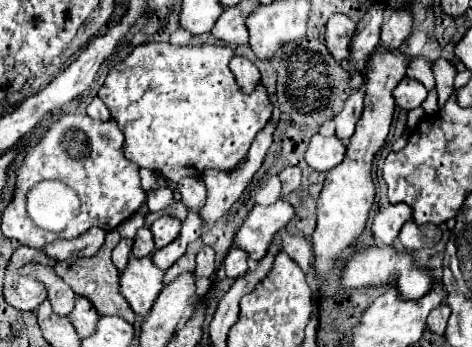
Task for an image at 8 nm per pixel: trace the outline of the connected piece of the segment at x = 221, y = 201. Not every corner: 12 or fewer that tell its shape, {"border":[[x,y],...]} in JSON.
{"border":[[274,126],[256,136],[230,172],[204,172],[202,226],[216,224],[240,200],[262,166]]}

